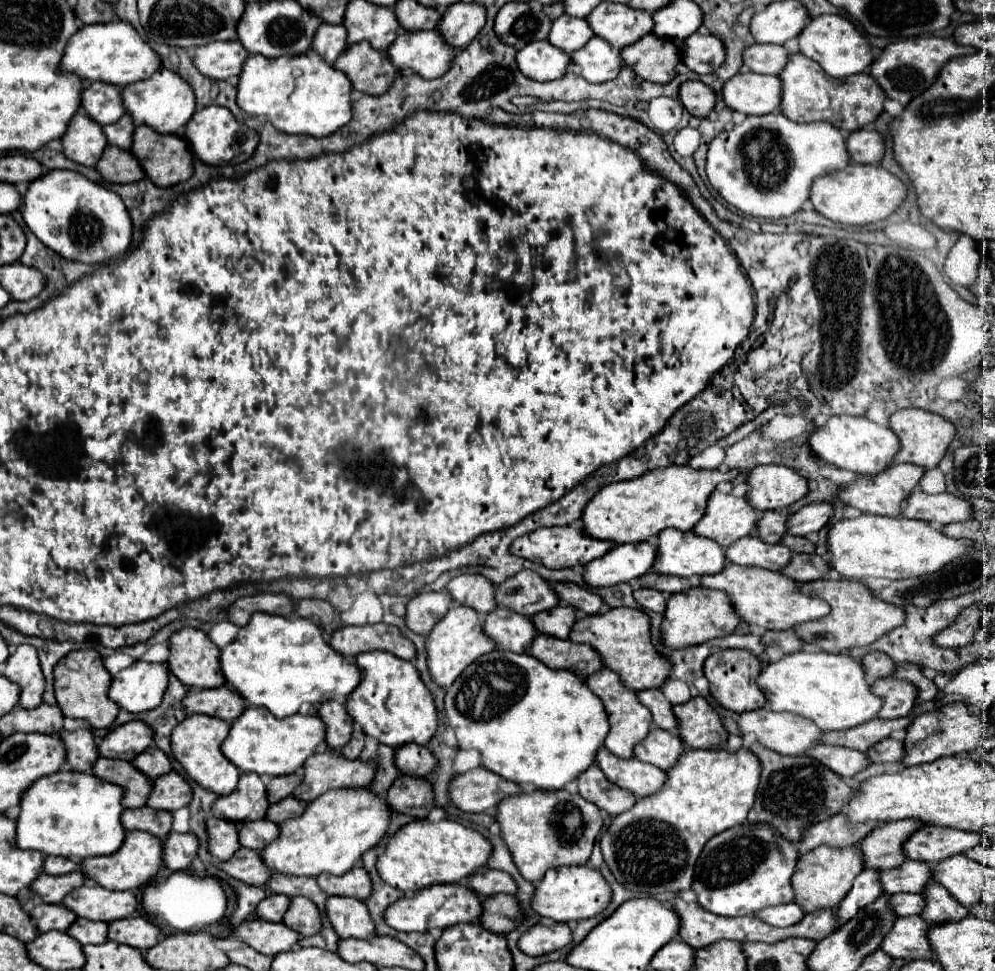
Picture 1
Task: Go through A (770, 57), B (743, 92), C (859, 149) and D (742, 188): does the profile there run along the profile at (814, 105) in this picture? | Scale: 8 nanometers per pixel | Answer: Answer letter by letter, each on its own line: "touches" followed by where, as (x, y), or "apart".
A: touches (785, 64)
B: touches (781, 91)
C: touches (859, 129)
D: touches (813, 122)

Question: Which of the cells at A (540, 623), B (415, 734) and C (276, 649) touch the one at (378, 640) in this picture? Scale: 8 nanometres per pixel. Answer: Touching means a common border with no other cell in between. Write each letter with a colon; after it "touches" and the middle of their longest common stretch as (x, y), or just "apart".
A: apart
B: touches (385, 651)
C: touches (333, 648)

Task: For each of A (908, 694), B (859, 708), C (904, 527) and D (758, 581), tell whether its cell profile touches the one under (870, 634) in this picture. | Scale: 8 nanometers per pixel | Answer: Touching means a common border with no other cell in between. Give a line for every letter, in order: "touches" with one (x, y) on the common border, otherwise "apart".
A: apart
B: touches (831, 652)
C: touches (850, 578)
D: touches (815, 597)

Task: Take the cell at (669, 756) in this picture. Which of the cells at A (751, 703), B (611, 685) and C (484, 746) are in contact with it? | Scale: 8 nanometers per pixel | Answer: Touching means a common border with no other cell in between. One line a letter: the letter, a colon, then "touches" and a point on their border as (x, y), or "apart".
A: apart
B: touches (641, 740)
C: apart

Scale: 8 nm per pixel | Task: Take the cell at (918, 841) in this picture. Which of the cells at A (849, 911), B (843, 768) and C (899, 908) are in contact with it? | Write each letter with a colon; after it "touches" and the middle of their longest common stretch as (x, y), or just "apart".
A: apart
B: apart
C: apart

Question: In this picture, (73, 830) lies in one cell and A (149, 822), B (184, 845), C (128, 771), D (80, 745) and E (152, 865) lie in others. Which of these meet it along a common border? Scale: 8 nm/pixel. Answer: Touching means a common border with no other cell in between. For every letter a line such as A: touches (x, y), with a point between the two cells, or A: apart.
A: touches (120, 819)
B: apart
C: touches (113, 783)
D: touches (80, 771)
E: touches (106, 854)

